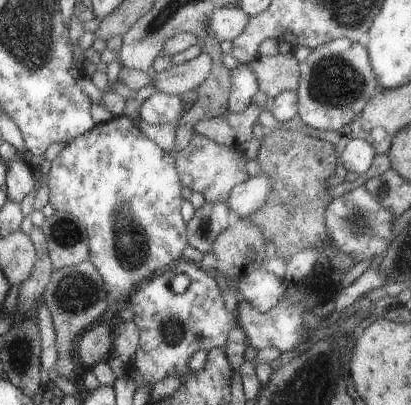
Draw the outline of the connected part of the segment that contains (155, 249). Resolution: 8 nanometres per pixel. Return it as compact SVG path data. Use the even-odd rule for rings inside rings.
M126 115L111 117L109 120L95 124L88 132L75 136L68 144L56 154L51 160L50 168L47 172L47 187L49 190L48 203L54 207L55 211L66 211L74 215L80 222L85 225L87 231L88 260L96 268L100 275L103 289L111 303L122 304L128 296L130 290L136 288L142 280L148 280L152 275L158 274L162 270L172 266L177 260L181 259L182 248L187 245L185 237L185 222L179 215L181 198L181 184L175 171L175 162L173 154L165 153L160 150L154 142L148 140L134 125L131 118Z

